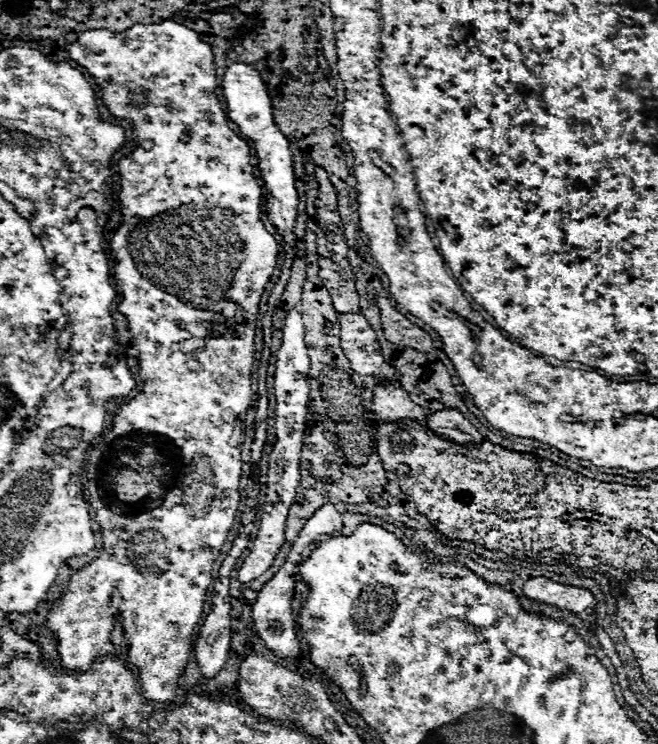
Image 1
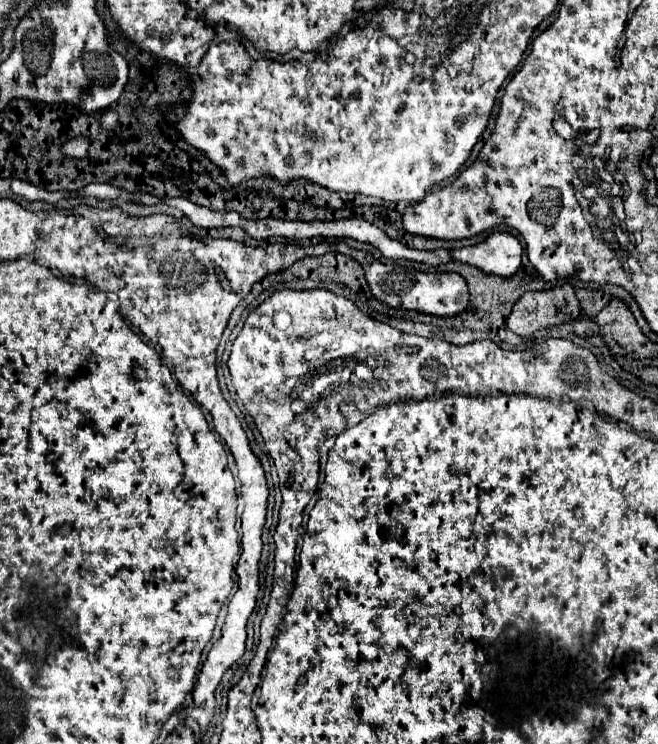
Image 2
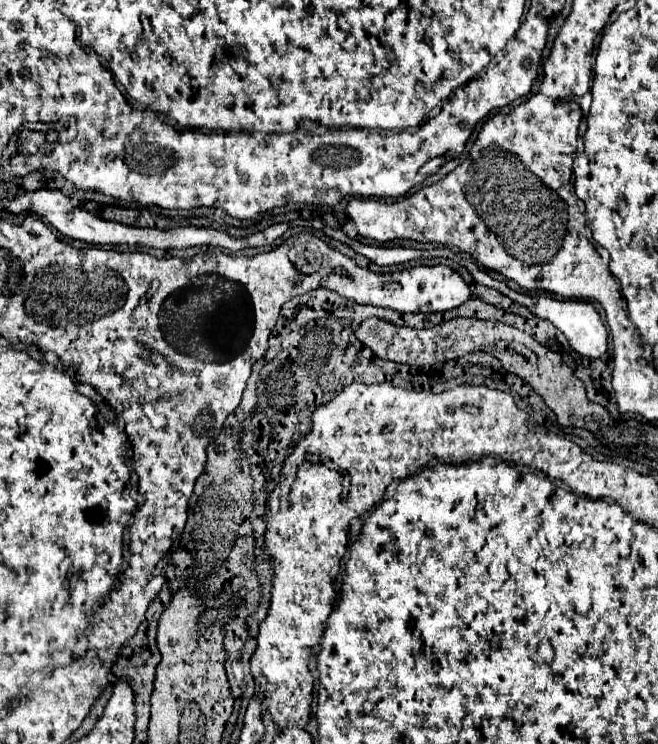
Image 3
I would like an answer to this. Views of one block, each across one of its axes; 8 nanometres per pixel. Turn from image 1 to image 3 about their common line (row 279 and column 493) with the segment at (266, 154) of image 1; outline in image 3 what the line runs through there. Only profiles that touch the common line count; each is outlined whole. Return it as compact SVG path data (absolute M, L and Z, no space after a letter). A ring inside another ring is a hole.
M470 266L468 268L470 276L474 278L474 282L480 282L484 286L490 286L490 288L496 288L500 290L502 294L506 294L508 298L512 298L514 302L526 306L534 316L538 318L544 318L544 320L550 320L566 338L568 338L568 344L572 346L572 350L576 350L578 354L582 356L588 356L588 358L600 358L606 354L606 348L608 348L608 332L596 312L596 308L590 304L590 302L582 302L582 300L556 300L556 298L548 298L548 296L531 296L522 294L520 292L514 292L510 290L506 284L494 280L492 276L486 276L484 272L474 272L474 268Z

